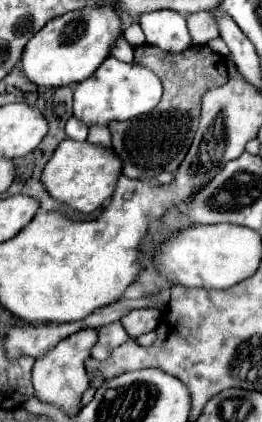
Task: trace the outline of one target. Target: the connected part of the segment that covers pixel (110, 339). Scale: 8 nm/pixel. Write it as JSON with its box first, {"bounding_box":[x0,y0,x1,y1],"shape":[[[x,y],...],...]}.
{"bounding_box":[92,322,128,360],"shape":[[[114,322],[114,324],[106,324],[102,328],[98,328],[98,342],[94,344],[92,348],[92,358],[98,358],[98,360],[106,360],[110,356],[110,352],[124,344],[128,340],[128,334],[126,330],[122,328],[120,322]]]}

